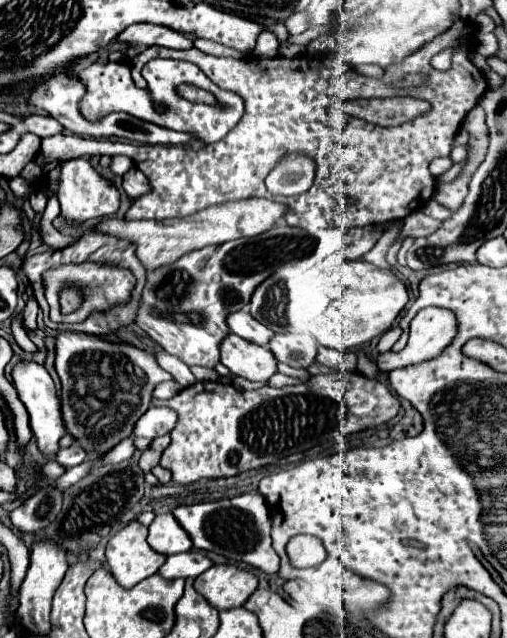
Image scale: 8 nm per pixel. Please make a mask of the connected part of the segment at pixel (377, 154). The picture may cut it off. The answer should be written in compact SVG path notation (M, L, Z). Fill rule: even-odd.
M458 21L452 31L446 31L442 37L436 37L432 43L428 43L426 47L422 47L420 51L416 51L414 55L410 55L408 59L404 59L404 63L400 65L392 65L386 69L384 77L380 81L372 81L366 79L358 73L354 73L352 67L344 67L342 63L336 63L334 59L312 59L312 57L298 57L298 59L282 59L282 57L274 57L274 59L230 59L230 57L214 57L214 55L206 55L202 51L198 51L196 47L188 49L188 51L174 51L174 49L164 49L164 47L148 47L144 53L140 53L138 57L134 57L130 61L132 67L132 79L140 89L146 89L146 81L141 75L142 68L145 63L153 57L164 57L192 61L198 67L202 67L202 71L206 73L206 77L212 79L212 83L216 83L218 87L224 87L228 91L234 91L236 95L240 95L244 99L244 115L238 121L238 125L234 129L230 129L230 133L204 147L204 149L184 149L177 146L163 145L137 145L124 141L108 141L108 139L82 139L78 135L52 135L42 139L42 147L40 153L36 155L36 163L42 161L66 161L66 159L76 159L82 155L126 155L130 157L136 167L148 177L152 191L146 193L144 197L136 199L132 203L132 207L128 209L128 213L124 217L128 219L168 219L168 217L186 217L192 215L204 207L210 205L220 205L220 203L228 203L228 201L236 201L236 199L244 199L244 197L268 197L272 201L284 203L288 205L292 211L296 211L298 217L302 217L308 223L322 223L322 225L330 225L332 227L332 219L334 215L340 217L340 229L350 229L350 227L366 227L366 225L378 225L378 223L388 223L388 221L396 221L396 219L404 219L406 215L410 215L410 211L416 211L418 207L422 207L434 193L434 177L428 171L428 165L434 157L448 157L452 151L452 139L464 119L464 115L476 105L476 101L480 99L480 95L486 91L486 79L484 75L478 71L478 67L472 65L472 61L468 59L468 49L472 49L474 45L474 35L472 35L472 25L466 21ZM456 39L464 39L466 47L462 47L458 53L454 53L452 57L452 69L446 73L440 73L436 69L430 67L430 59L442 51L448 45L454 45ZM402 77L406 77L402 83L398 83L400 87L390 87L390 81L400 81ZM362 97L418 97L418 99L428 99L432 103L432 111L428 115L422 115L414 121L408 121L400 127L378 127L348 115L340 115L340 117L330 117L328 115L328 105L338 103L338 101L346 101L346 99L362 99ZM290 151L298 151L298 153L306 153L316 161L316 179L314 185L296 197L280 197L280 195L272 195L268 193L264 179L266 175L274 169L274 163L278 163L278 159ZM340 155L354 155L354 157L346 157L346 163L340 167ZM340 197L346 197L350 203L346 209L340 209Z

